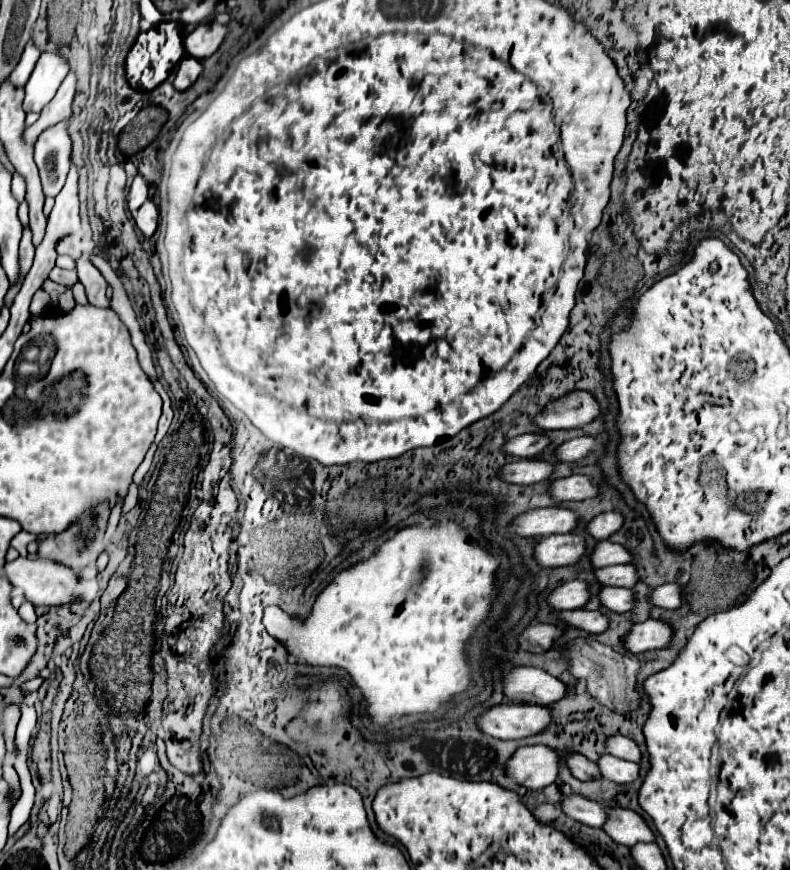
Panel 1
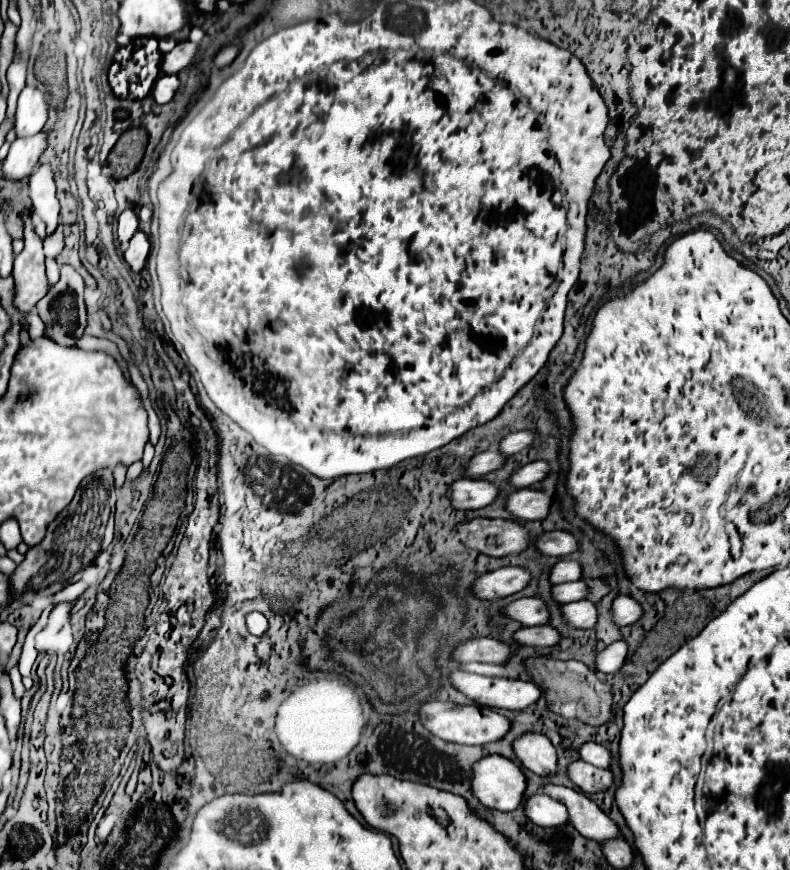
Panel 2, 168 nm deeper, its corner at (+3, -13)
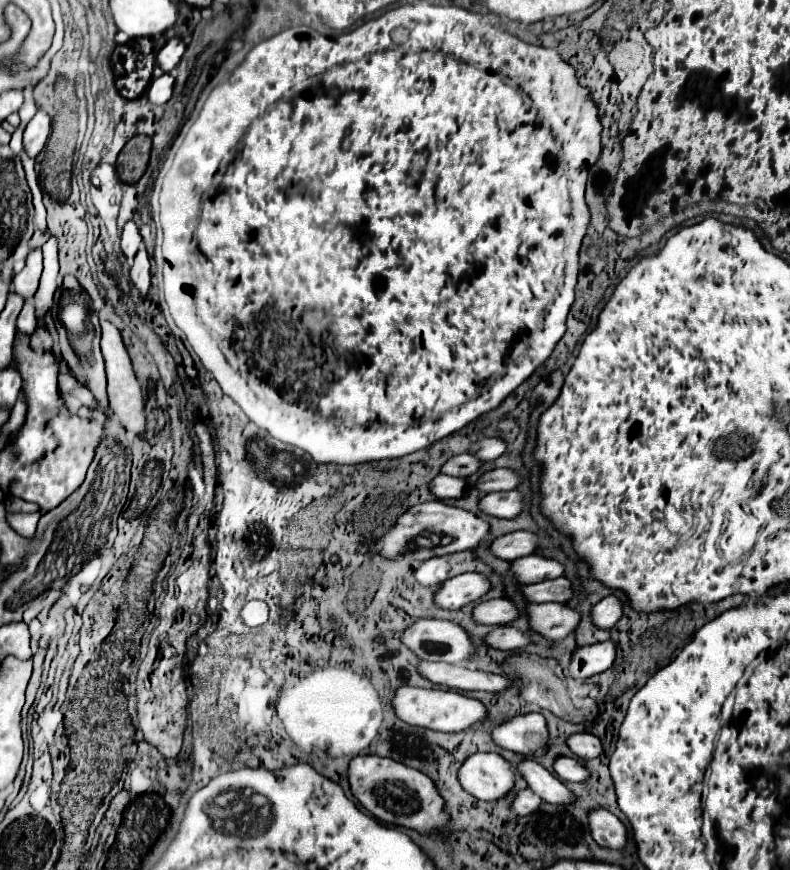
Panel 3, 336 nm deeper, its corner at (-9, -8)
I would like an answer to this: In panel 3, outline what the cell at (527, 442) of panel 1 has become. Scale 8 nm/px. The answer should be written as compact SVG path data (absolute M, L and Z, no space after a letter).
M464 453L464 455L452 457L452 459L442 467L442 473L446 473L446 475L456 475L456 477L468 477L468 475L476 473L482 465L484 465L482 459L478 459L476 455Z

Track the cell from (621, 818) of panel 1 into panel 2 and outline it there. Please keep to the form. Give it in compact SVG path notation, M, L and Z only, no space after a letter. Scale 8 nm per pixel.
M544 784L540 792L556 798L556 802L568 808L568 822L582 836L596 842L604 842L608 838L620 836L620 830L616 828L616 824L586 794L566 786L556 786L556 784Z

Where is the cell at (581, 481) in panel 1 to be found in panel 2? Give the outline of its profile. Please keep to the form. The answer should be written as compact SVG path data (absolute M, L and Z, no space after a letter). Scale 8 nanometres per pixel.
M516 490L506 498L504 508L518 520L542 520L548 514L550 498L538 490Z

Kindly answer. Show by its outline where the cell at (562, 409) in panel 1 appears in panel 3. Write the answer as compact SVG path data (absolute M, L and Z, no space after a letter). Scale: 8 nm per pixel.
M494 437L494 439L480 439L470 447L470 453L478 455L484 461L494 461L498 457L502 457L508 451L508 443L502 437Z

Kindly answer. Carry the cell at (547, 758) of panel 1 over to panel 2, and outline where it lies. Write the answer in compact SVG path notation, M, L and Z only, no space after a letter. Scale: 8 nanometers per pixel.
M500 754L484 756L472 764L472 796L486 808L510 812L524 800L526 778L522 770Z

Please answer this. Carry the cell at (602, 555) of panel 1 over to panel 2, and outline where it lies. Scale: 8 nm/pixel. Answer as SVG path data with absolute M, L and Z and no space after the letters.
M558 560L550 570L550 584L562 584L562 582L574 582L580 580L582 568L574 560Z

